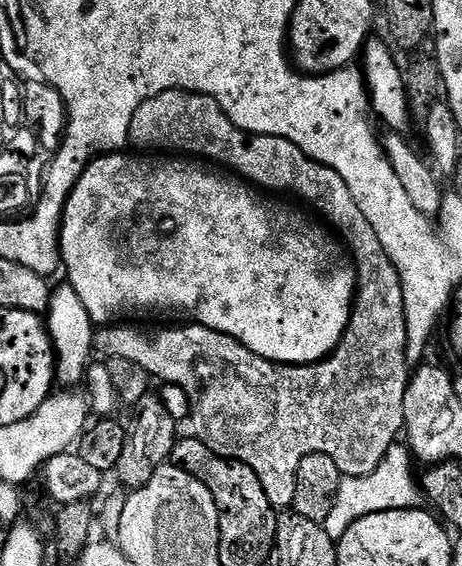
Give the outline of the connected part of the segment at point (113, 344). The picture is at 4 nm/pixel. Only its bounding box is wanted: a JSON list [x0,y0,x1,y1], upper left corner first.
[97,91,412,509]

